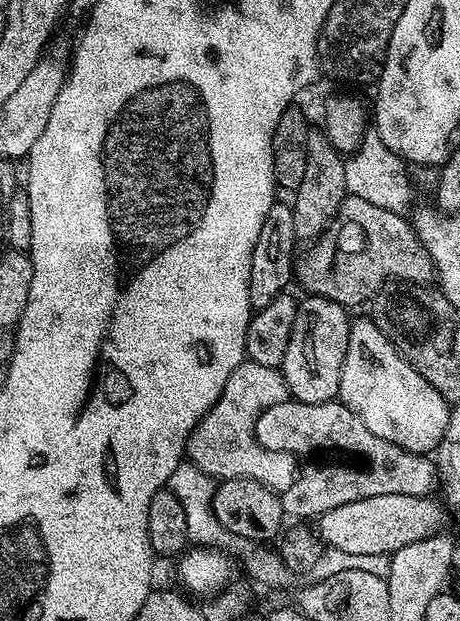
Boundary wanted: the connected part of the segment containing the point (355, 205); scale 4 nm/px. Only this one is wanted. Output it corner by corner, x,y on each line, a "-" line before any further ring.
347,195
342,201
330,227
307,248
310,249
303,254
302,261
299,259
296,264
296,284
303,288
303,293
323,296
347,310
354,310
357,304
365,305
372,296
370,288
380,287
385,280
407,280
410,284
430,285
436,280
432,258
414,232
413,223
403,213
374,206
352,195

